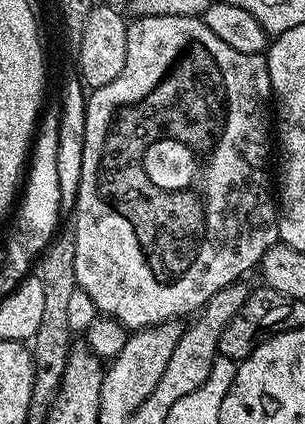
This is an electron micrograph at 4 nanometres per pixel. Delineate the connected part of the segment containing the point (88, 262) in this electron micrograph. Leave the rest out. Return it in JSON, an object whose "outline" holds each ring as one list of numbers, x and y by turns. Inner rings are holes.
{"outline":[[148,16,131,19,128,24,128,58,124,62,124,70,120,70,116,82,108,82,108,86,100,86,93,89,86,97,86,121,84,122,84,146,83,165,80,171,80,182,78,196,72,209,74,216,74,245,76,246,76,285,92,298,99,313,104,316,111,316,118,320,127,330,150,328,153,324,168,324,177,321,178,316,189,317,197,313,209,300,213,298,224,286,239,283,245,272,250,272,261,265,264,254,274,244,279,243,278,221,280,219,279,209,276,207,276,196,270,193,270,144,272,148,272,93,270,91,270,79,268,78,268,66,265,55,262,54,240,54,240,50,232,50,225,42,220,42,212,30,199,17,196,16]]}

